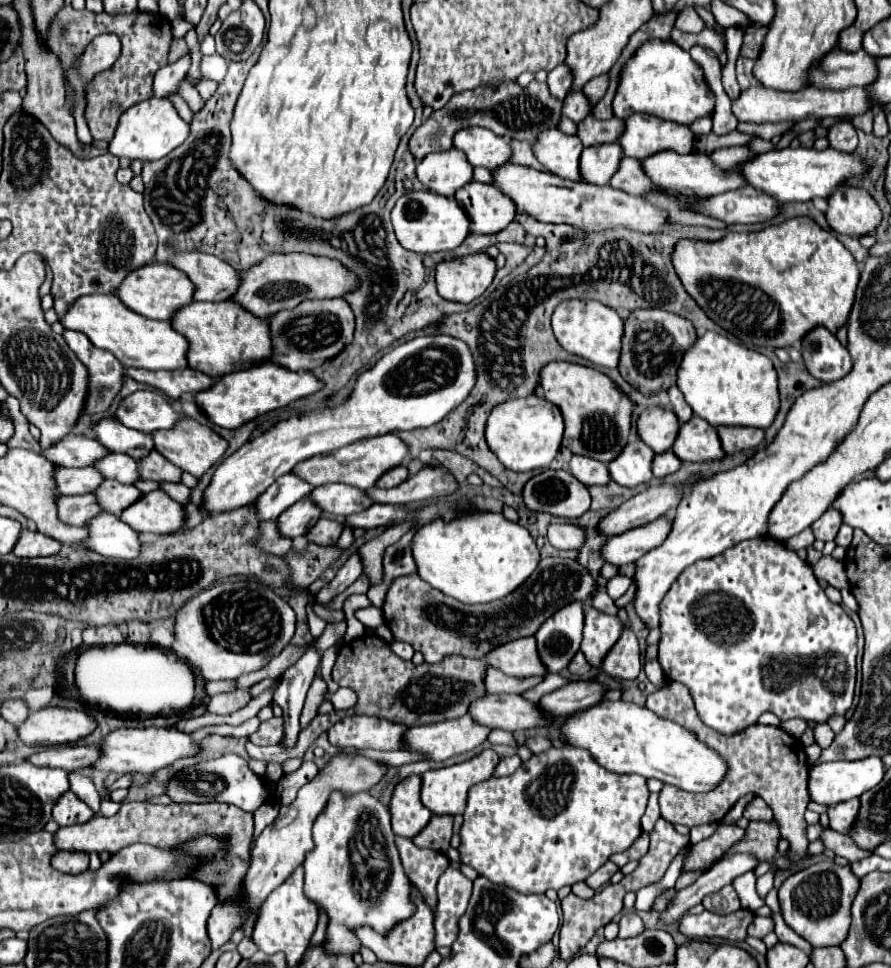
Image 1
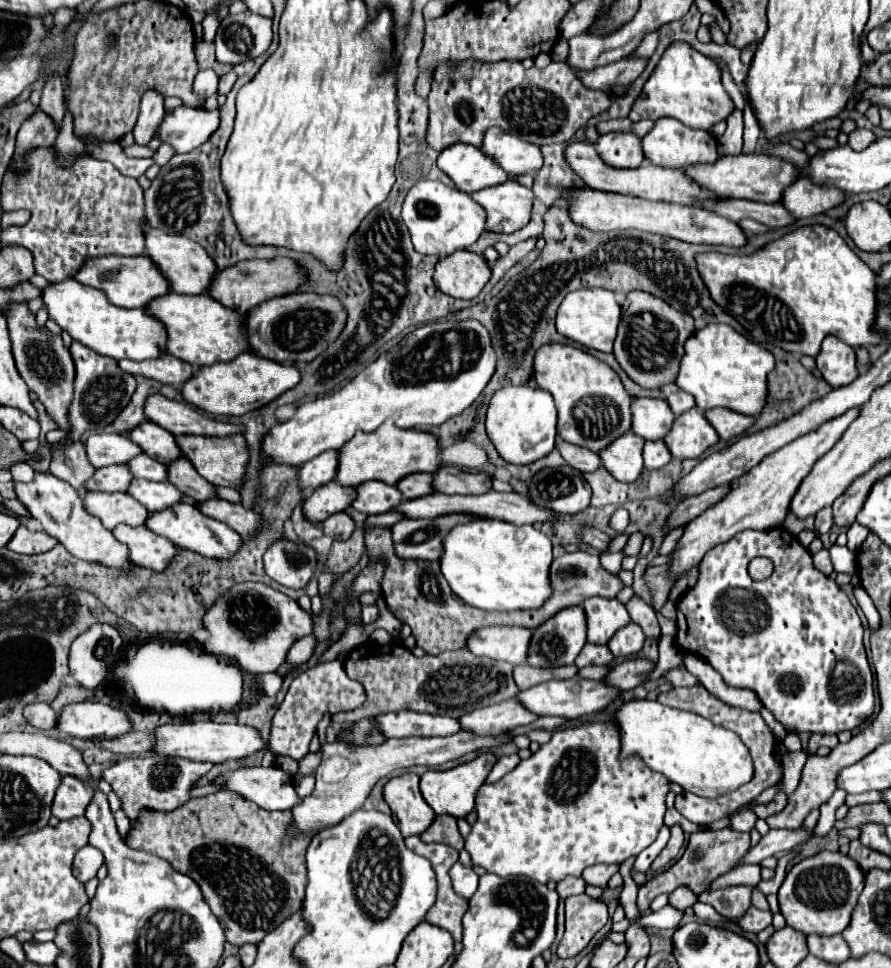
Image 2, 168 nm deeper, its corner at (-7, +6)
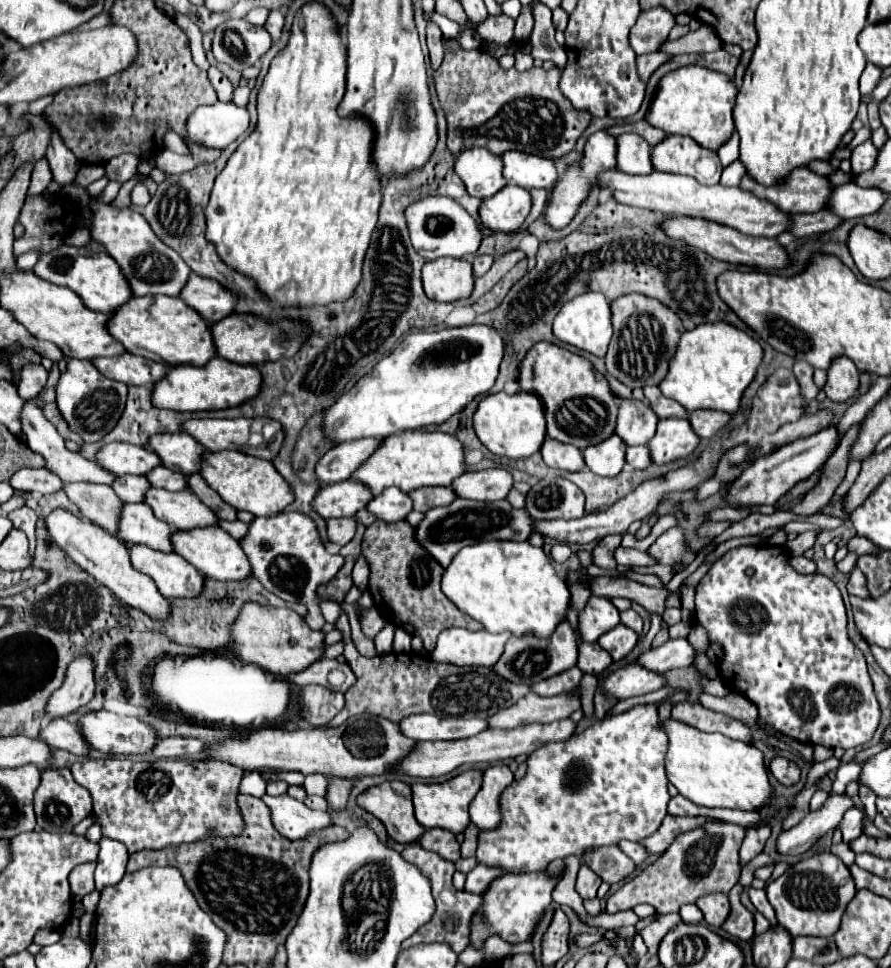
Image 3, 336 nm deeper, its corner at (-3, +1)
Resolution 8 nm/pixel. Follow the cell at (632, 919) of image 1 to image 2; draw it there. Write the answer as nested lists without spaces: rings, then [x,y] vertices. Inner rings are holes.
[[[723,828],[723,830],[705,830],[705,832],[695,832],[689,838],[689,844],[685,848],[685,854],[667,870],[655,874],[651,880],[647,880],[643,886],[639,886],[639,908],[645,910],[649,908],[651,900],[659,894],[671,894],[679,886],[687,886],[695,896],[699,896],[703,890],[711,886],[711,882],[729,870],[733,870],[743,856],[749,850],[749,834],[737,832],[733,828]]]

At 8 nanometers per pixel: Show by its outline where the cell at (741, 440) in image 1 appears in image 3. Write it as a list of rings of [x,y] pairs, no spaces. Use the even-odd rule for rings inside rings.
[[[691,411],[689,413],[689,423],[701,439],[713,439],[713,435],[719,433],[729,421],[731,421],[731,415],[723,411]]]

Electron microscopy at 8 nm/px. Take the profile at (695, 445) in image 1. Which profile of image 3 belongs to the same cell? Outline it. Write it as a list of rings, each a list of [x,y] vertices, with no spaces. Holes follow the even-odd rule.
[[[663,419],[647,447],[651,449],[653,463],[667,465],[677,459],[687,459],[699,447],[699,441],[687,419]]]

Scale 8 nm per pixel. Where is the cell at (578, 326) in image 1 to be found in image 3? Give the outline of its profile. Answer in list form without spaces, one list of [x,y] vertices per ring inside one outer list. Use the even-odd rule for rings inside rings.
[[[593,291],[567,301],[553,321],[553,333],[561,343],[573,345],[573,347],[587,351],[591,355],[597,355],[597,357],[605,357],[607,345],[611,339],[611,331],[613,331],[611,329],[611,307],[609,307],[605,295],[593,293]]]

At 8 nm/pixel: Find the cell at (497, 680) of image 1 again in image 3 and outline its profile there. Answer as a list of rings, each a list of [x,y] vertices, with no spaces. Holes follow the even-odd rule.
[[[571,667],[571,669],[567,669],[567,671],[559,673],[559,675],[553,675],[549,679],[539,681],[539,683],[533,683],[531,685],[531,691],[537,693],[537,695],[541,695],[541,697],[561,695],[561,693],[577,687],[579,681],[581,681],[581,677],[583,677],[581,669],[579,667]]]

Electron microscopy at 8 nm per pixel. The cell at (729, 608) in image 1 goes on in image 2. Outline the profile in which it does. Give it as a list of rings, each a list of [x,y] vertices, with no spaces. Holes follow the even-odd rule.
[[[771,528],[771,530],[747,530],[747,532],[739,532],[739,536],[733,536],[727,544],[719,544],[715,548],[711,548],[701,564],[699,564],[699,580],[697,584],[687,590],[681,600],[677,602],[677,648],[681,652],[693,652],[701,658],[705,658],[721,676],[729,686],[735,688],[749,688],[753,690],[761,704],[773,712],[773,716],[777,718],[777,722],[783,724],[783,728],[787,732],[793,734],[801,734],[801,732],[811,732],[811,734],[837,734],[841,730],[849,730],[853,732],[855,728],[859,728],[875,710],[875,690],[873,690],[873,672],[869,668],[867,656],[865,656],[865,648],[863,648],[863,626],[861,620],[855,612],[855,606],[849,602],[849,596],[835,584],[835,580],[831,580],[829,576],[825,576],[823,572],[819,572],[813,562],[811,562],[811,554],[807,552],[807,548],[801,546],[801,542],[789,534],[785,528]],[[755,556],[765,556],[769,560],[775,560],[775,570],[773,574],[763,580],[763,582],[755,582],[751,580],[749,572],[747,572],[747,564],[749,560],[753,560]]]

